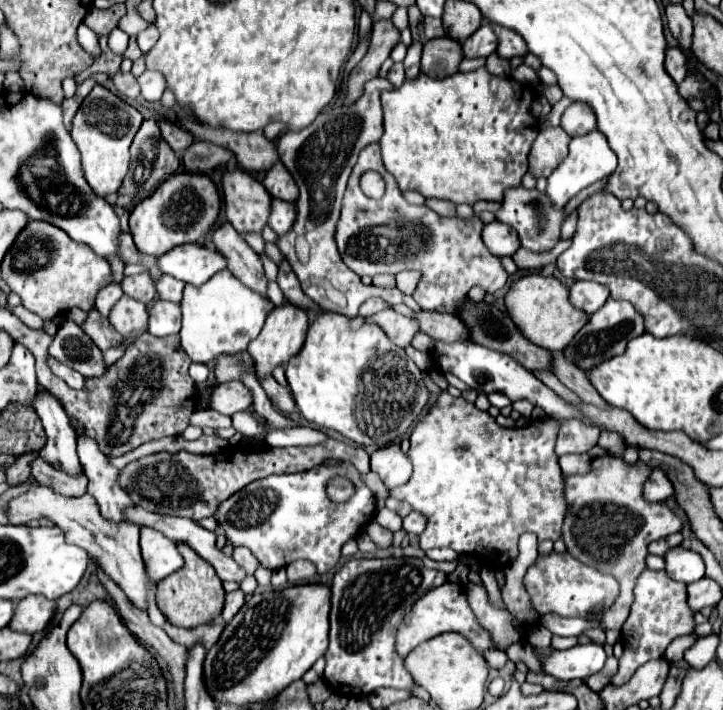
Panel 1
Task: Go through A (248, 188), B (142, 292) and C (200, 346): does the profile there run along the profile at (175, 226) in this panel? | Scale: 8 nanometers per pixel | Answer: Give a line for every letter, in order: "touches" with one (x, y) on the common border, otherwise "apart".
A: touches (222, 197)
B: apart
C: apart

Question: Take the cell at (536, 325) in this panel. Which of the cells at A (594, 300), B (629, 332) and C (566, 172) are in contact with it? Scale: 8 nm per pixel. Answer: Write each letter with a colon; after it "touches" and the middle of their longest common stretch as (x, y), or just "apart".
A: touches (573, 304)
B: touches (576, 333)
C: apart

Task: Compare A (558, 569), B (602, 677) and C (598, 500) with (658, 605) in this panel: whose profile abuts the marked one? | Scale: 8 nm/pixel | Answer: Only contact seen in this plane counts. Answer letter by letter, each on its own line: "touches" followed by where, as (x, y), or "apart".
A: apart
B: touches (616, 671)
C: touches (634, 598)

